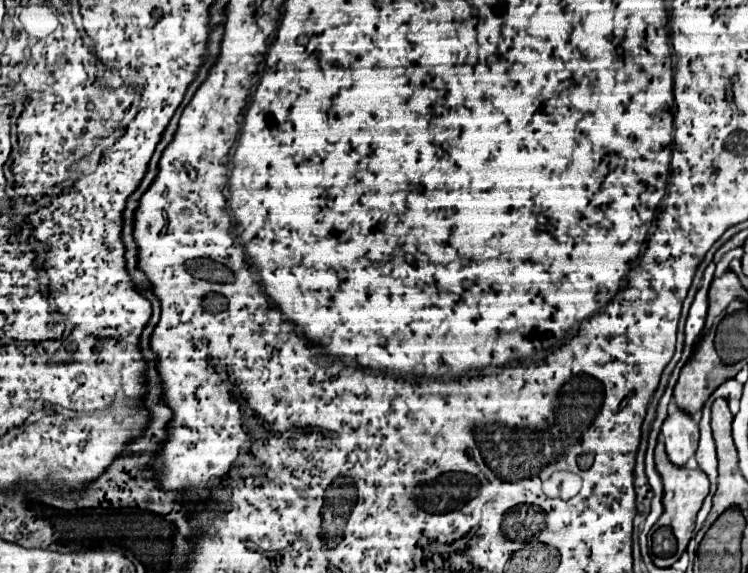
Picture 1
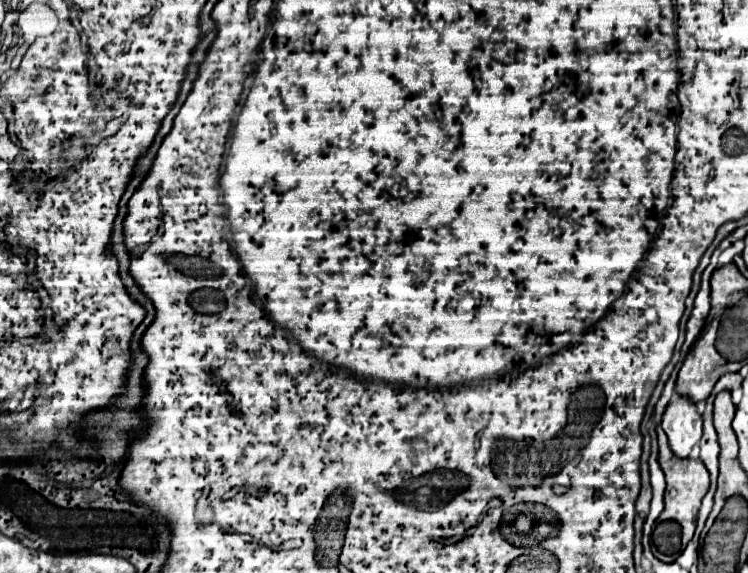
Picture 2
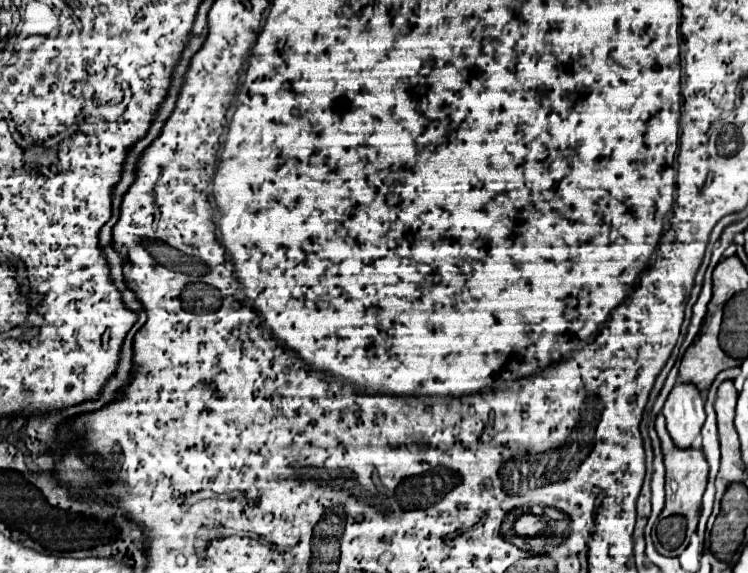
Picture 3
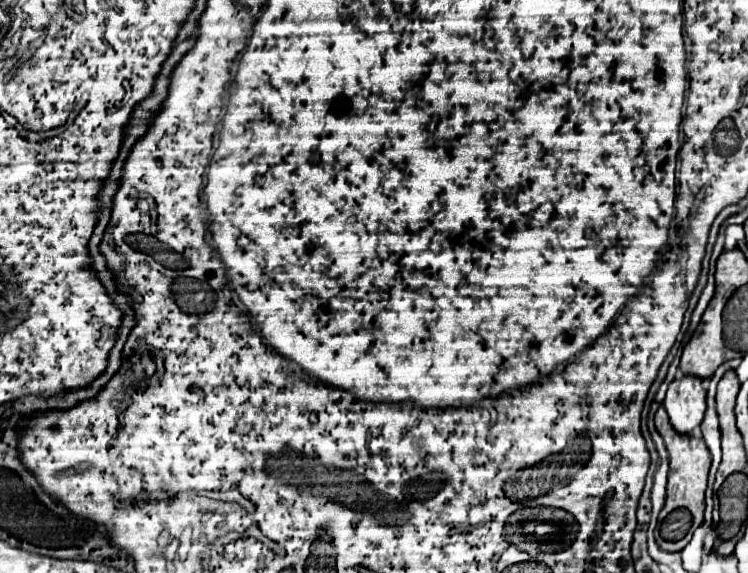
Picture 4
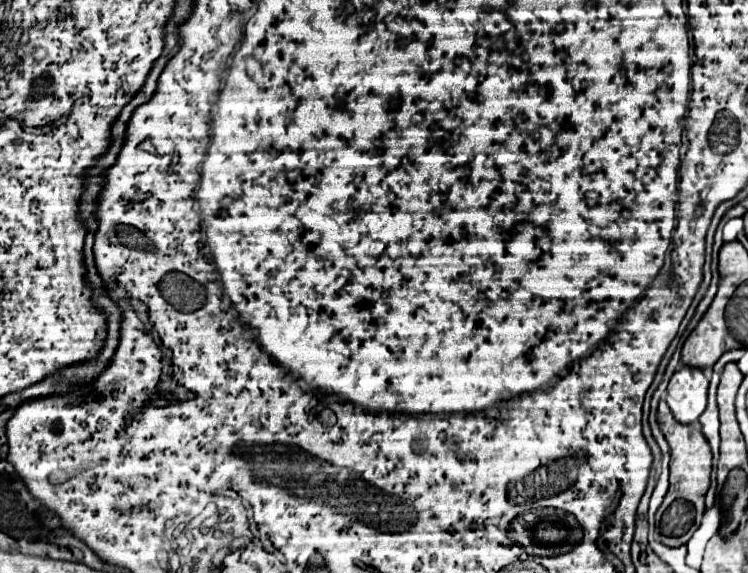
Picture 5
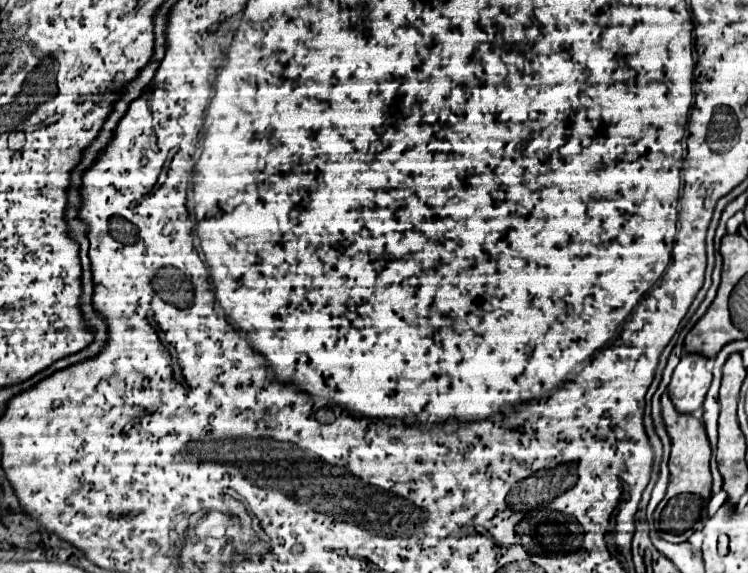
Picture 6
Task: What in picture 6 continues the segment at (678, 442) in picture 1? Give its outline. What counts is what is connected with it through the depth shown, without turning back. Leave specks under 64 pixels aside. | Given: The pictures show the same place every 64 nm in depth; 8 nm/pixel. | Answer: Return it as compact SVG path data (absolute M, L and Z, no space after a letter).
M684 354L672 374L668 396L680 414L694 414L702 408L706 392L712 382L712 364L700 354Z

